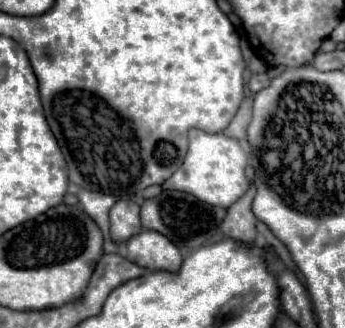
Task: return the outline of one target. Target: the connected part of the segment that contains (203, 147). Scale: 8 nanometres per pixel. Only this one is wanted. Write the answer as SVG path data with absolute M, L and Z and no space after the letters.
M192 129L188 133L188 153L184 163L178 167L178 171L162 185L162 189L176 189L194 195L202 203L212 203L216 207L230 207L236 199L240 199L246 189L248 181L244 175L246 169L246 153L242 151L240 143L236 139L230 139L222 133L210 135L200 129Z

